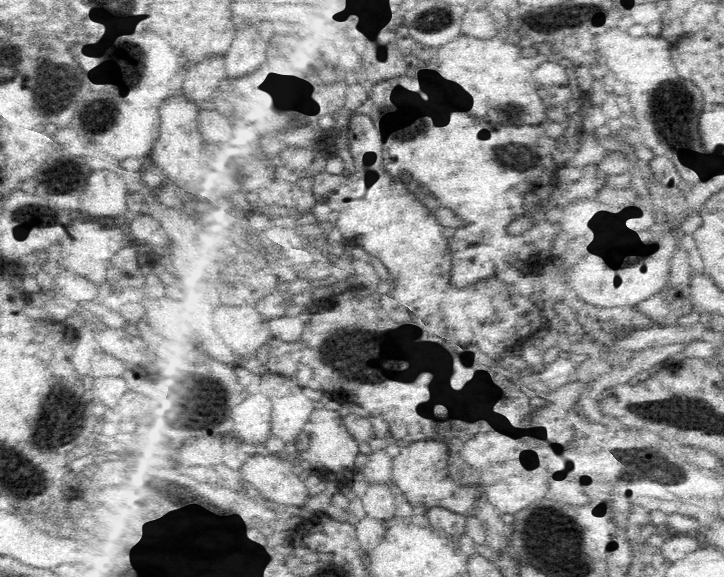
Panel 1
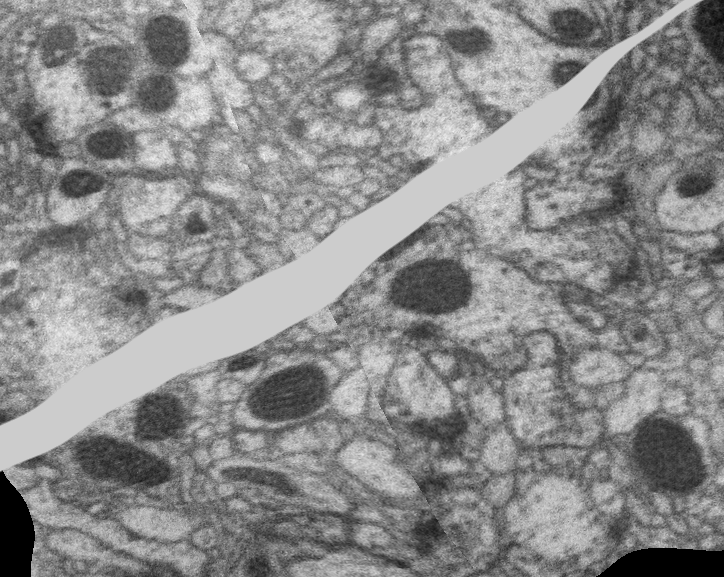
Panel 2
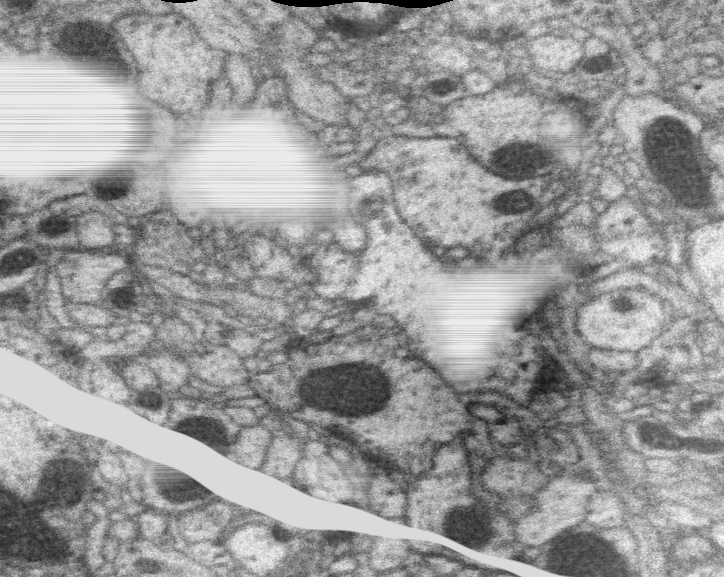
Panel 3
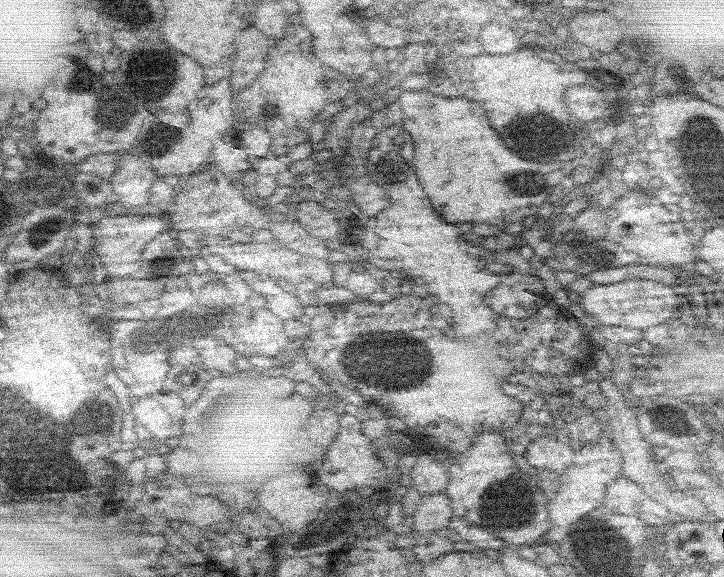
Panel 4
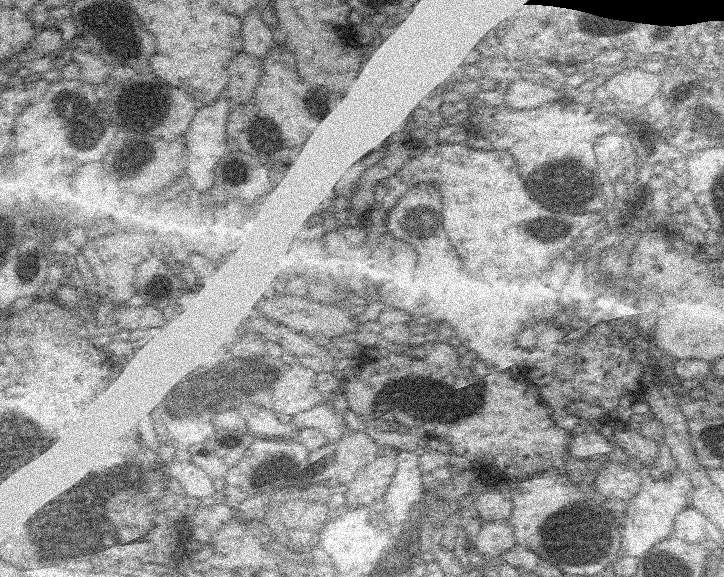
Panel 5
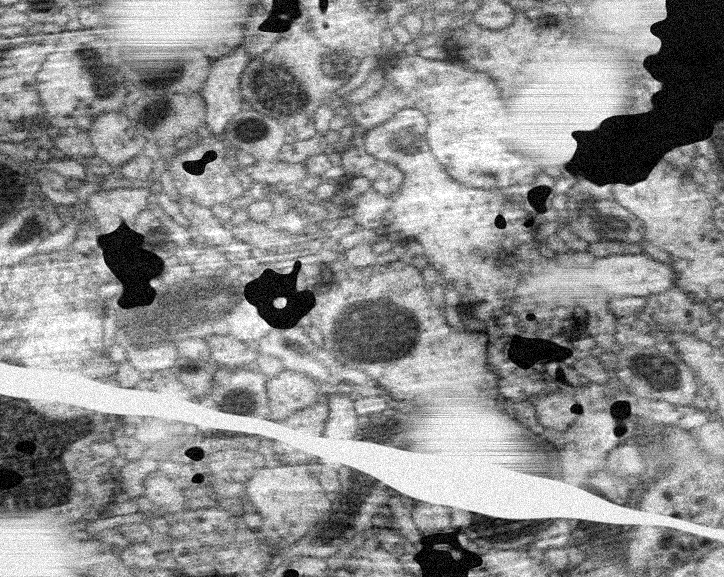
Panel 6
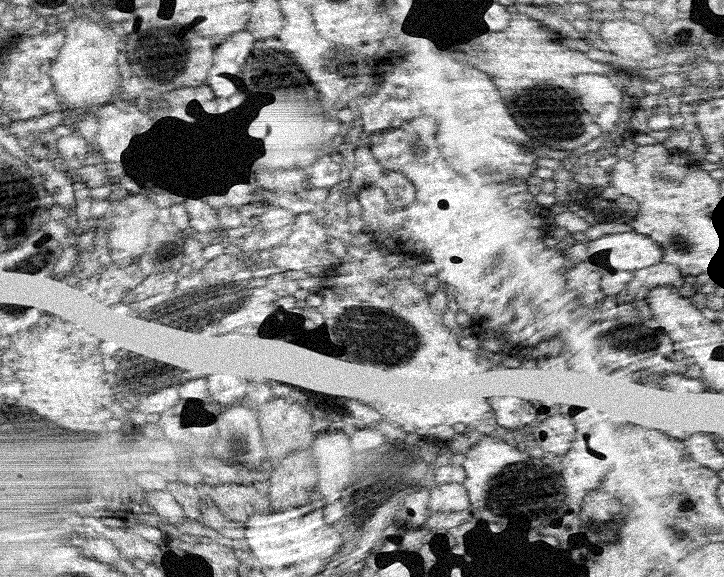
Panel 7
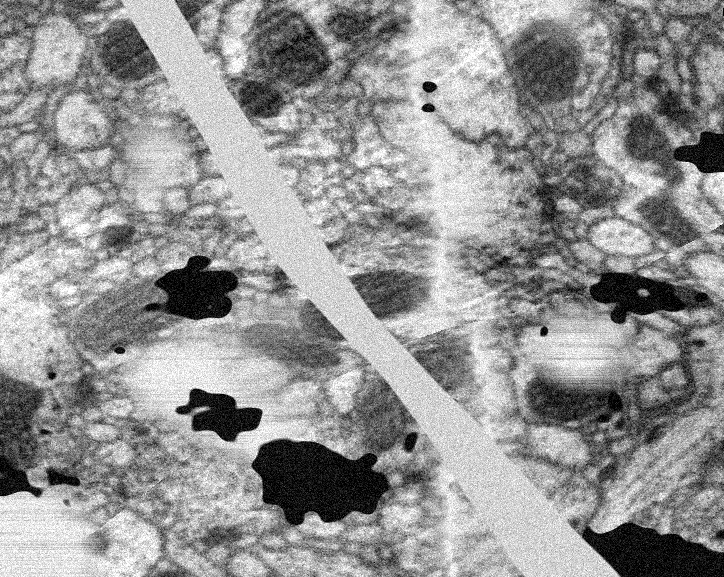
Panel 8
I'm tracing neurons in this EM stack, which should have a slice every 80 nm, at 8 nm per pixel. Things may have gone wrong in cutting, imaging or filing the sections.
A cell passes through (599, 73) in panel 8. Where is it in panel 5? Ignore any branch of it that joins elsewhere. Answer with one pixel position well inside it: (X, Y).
(496, 225)

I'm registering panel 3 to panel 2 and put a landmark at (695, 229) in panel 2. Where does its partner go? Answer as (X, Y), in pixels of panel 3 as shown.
(621, 347)

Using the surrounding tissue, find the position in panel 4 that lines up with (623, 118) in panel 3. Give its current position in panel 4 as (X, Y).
(655, 106)

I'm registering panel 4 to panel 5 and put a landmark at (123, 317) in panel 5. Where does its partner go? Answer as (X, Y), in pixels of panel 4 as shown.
(124, 288)

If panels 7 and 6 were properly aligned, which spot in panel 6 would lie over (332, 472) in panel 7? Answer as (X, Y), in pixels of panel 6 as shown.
(333, 427)

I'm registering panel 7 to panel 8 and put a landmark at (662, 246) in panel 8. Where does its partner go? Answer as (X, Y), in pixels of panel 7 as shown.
(661, 256)

